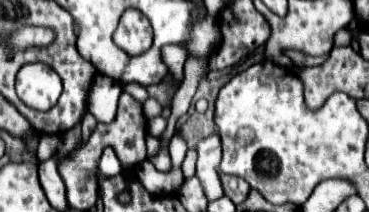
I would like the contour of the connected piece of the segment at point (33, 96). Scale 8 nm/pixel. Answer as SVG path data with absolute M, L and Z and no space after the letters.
M34 62L20 68L16 76L16 92L28 106L36 110L48 110L58 102L62 82L50 66Z

